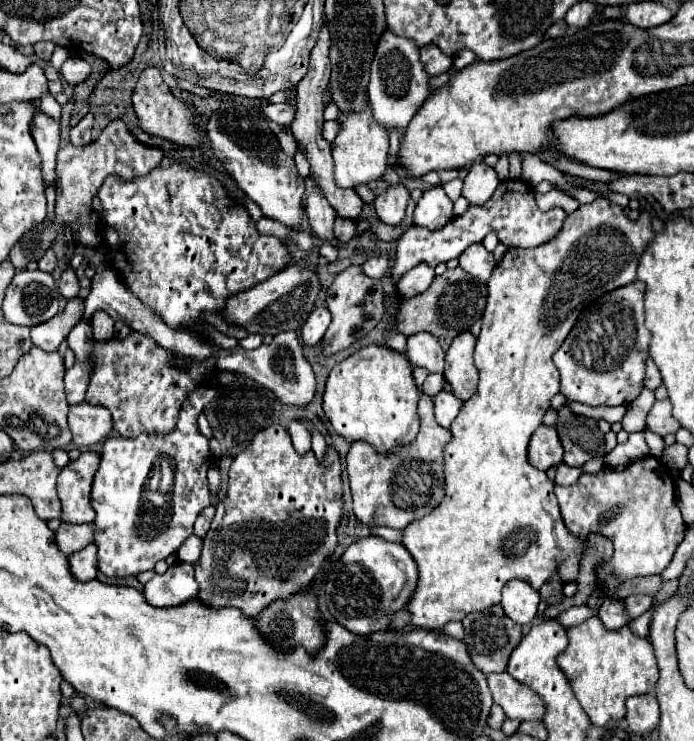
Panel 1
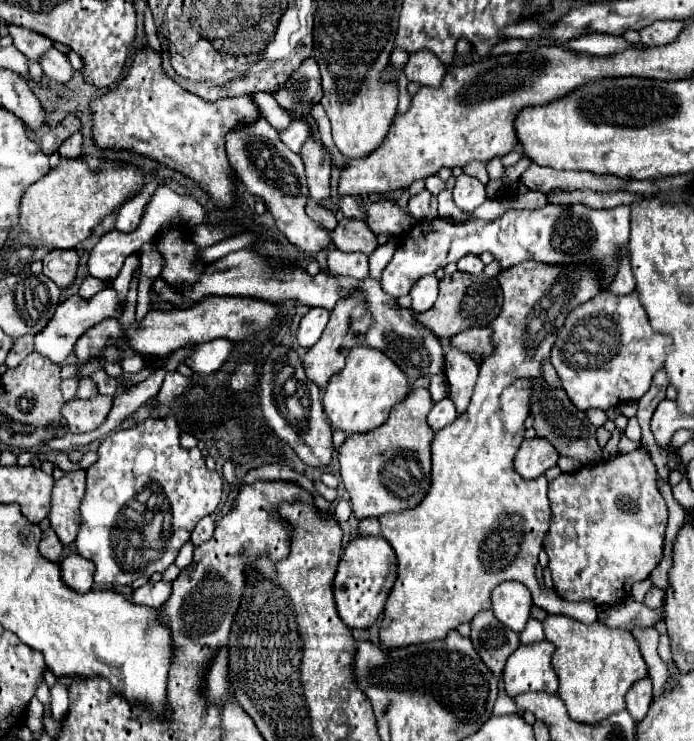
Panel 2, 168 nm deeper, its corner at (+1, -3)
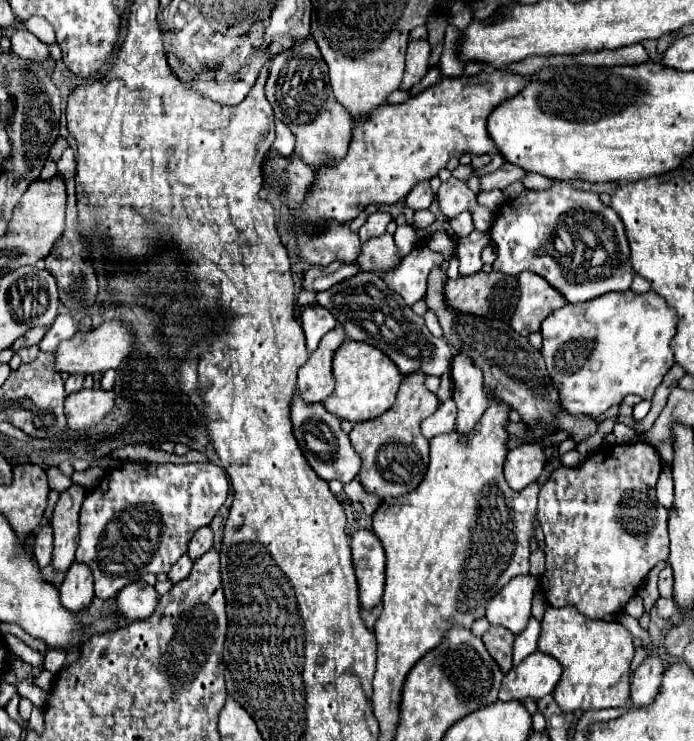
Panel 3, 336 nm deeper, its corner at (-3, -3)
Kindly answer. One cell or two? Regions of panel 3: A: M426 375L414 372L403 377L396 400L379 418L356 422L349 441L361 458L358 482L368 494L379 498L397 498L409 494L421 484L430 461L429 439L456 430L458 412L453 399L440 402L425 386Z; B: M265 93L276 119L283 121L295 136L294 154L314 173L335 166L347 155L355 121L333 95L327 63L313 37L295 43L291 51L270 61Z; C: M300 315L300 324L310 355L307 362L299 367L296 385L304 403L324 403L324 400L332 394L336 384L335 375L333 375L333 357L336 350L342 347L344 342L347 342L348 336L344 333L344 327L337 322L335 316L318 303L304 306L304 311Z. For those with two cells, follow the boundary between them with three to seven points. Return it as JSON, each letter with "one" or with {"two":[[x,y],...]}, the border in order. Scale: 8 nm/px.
{"A":{"two":[[440,402],[436,409],[420,424],[420,431],[428,439]]},"B":"one","C":{"two":[[338,323],[319,341],[316,348],[310,353]]}}

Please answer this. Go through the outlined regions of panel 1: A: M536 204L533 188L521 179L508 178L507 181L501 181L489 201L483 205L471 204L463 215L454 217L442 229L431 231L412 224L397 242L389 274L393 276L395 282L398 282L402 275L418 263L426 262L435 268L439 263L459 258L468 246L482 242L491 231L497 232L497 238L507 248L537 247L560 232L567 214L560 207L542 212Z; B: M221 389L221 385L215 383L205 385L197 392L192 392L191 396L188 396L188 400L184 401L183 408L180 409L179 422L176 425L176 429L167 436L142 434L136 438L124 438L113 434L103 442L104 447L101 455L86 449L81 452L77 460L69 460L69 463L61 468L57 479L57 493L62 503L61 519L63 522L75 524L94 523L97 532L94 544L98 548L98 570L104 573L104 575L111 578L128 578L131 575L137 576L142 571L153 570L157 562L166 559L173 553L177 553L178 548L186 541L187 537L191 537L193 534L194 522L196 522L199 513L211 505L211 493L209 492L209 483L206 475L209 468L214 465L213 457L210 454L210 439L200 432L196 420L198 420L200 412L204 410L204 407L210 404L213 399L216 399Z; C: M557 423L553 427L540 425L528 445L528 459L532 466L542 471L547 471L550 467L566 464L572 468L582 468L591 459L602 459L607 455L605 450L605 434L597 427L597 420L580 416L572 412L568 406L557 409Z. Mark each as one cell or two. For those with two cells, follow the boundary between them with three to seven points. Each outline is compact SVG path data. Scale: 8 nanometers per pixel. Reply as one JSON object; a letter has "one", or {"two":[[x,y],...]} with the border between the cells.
{"A":"one","B":{"two":[[101,455],[90,490],[91,507],[95,513],[93,522]]},"C":{"two":[[555,425],[557,435],[563,446],[563,462]]}}

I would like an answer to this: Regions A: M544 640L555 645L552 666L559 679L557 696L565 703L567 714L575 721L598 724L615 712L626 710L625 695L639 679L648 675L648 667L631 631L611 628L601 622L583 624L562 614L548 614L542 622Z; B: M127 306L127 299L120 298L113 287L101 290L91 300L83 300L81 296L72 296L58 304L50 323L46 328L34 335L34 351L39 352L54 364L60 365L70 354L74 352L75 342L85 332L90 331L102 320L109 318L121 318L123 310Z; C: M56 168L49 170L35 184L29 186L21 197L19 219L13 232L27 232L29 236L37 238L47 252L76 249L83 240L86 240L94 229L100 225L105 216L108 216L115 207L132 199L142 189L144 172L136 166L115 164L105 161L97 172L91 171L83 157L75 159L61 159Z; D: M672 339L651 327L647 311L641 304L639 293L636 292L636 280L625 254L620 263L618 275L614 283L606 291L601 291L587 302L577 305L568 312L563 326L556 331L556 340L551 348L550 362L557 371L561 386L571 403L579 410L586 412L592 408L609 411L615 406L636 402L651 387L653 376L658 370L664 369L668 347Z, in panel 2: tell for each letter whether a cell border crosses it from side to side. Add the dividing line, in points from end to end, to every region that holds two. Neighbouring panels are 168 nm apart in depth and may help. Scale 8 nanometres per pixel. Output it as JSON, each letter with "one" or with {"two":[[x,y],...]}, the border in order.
{"A":"one","B":"one","C":"one","D":{"two":[[606,290],[616,294],[628,293],[631,290],[635,291]]}}

